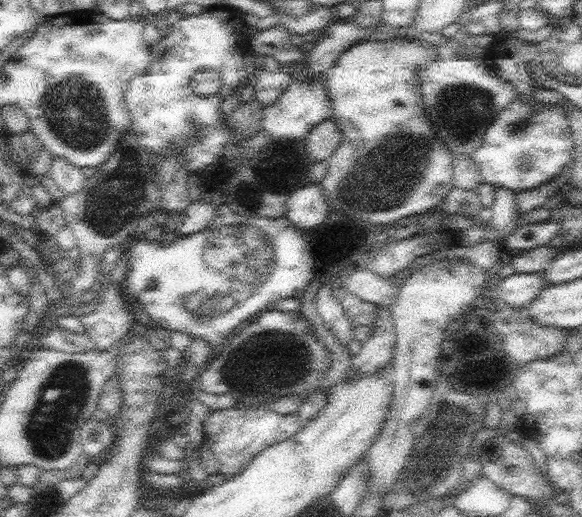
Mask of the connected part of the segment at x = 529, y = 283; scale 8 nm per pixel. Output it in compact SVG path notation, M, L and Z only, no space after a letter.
M513 274L501 280L491 298L515 310L521 310L527 304L531 304L531 300L545 288L547 284L543 282L543 274Z

